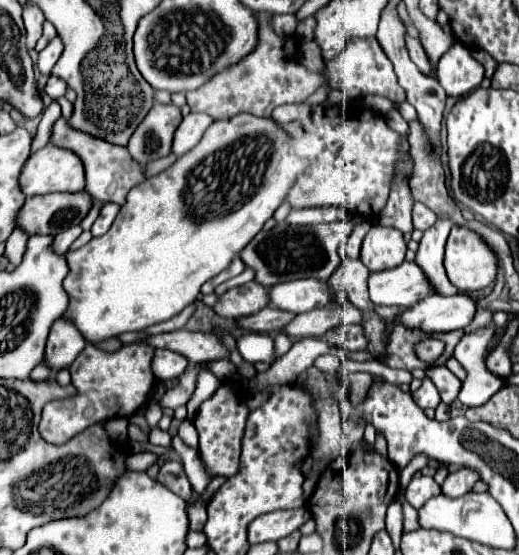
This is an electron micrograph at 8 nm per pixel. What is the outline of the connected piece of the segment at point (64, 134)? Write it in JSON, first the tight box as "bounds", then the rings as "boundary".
{"bounds":[50,118,146,206],"boundary":[[[60,118],[54,124],[50,142],[60,146],[60,148],[68,148],[68,150],[72,150],[72,152],[76,152],[80,156],[80,160],[84,162],[84,170],[86,170],[86,190],[94,196],[94,200],[98,200],[102,204],[116,202],[116,204],[122,206],[126,202],[126,194],[136,184],[142,184],[142,180],[146,180],[144,168],[140,164],[136,164],[136,160],[132,160],[132,156],[128,156],[126,148],[108,144],[108,142],[104,142],[100,138],[78,132],[78,130],[70,128],[64,118]]]}

